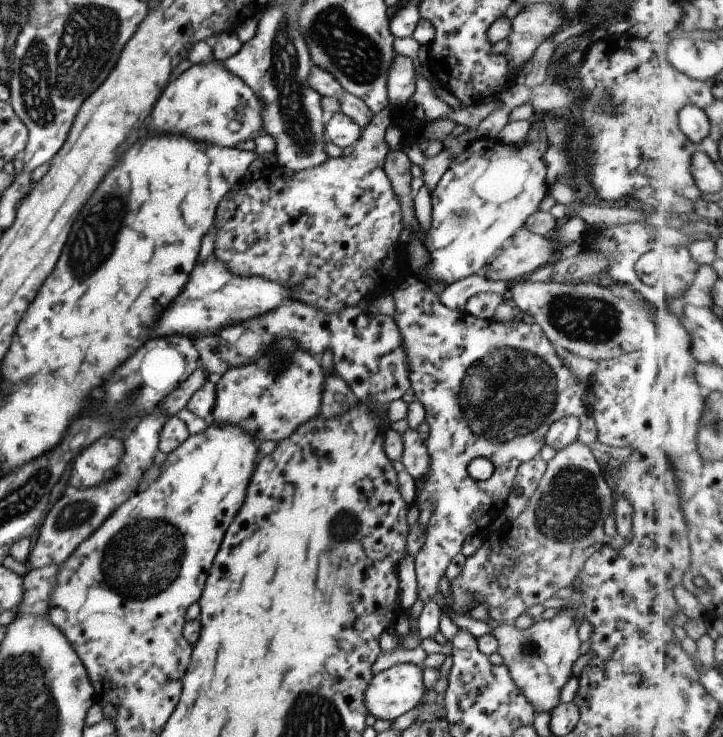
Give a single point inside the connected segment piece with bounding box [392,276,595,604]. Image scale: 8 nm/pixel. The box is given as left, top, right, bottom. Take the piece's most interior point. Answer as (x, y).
(489, 389)

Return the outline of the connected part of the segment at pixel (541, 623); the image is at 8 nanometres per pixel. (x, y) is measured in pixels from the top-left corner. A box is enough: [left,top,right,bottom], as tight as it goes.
[492,608,582,714]

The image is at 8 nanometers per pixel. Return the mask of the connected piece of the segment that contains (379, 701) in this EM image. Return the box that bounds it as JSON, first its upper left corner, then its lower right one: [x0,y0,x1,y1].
[363,663,424,721]

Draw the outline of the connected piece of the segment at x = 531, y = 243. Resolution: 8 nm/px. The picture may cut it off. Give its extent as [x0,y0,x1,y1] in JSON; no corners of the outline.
[484,227,557,284]

